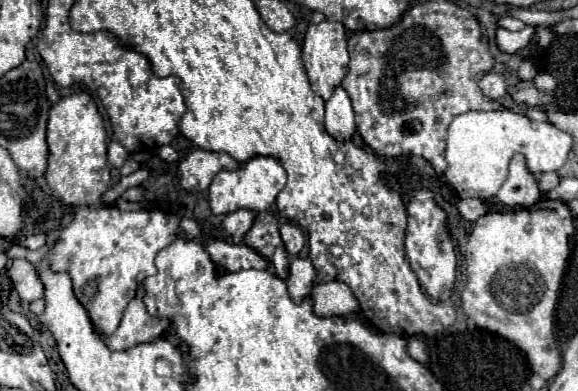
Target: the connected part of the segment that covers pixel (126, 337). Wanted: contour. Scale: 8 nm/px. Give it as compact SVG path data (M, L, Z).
M134 298L126 306L116 332L112 336L108 336L108 346L112 350L124 350L124 348L154 340L164 334L166 334L166 322L152 320L152 316L148 316L148 312L146 312L144 302L140 298Z

